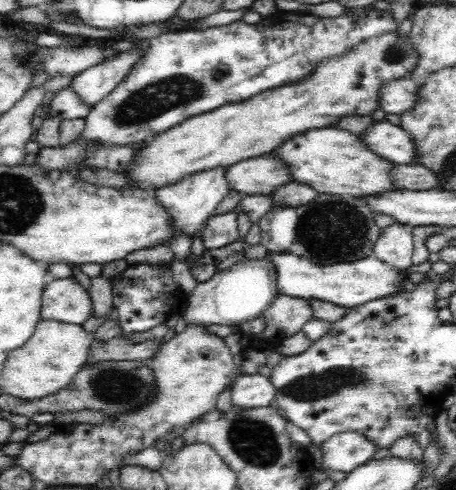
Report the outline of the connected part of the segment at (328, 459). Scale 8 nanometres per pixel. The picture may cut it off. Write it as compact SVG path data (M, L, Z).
M354 430L334 434L318 447L322 448L322 469L345 473L366 464L378 451L374 442Z

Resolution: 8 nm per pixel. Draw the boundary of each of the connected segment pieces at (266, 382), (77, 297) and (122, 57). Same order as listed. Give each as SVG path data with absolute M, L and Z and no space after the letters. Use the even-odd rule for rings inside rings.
M260 373L240 374L230 386L232 404L241 409L253 409L261 406L270 407L276 398L276 389L270 378Z
M73 277L49 282L41 296L42 320L84 324L92 314L93 303L89 292Z
M137 45L135 49L127 52L117 52L110 60L88 66L73 78L71 89L75 90L90 108L96 106L96 103L108 96L129 74L131 68L140 60L139 52Z

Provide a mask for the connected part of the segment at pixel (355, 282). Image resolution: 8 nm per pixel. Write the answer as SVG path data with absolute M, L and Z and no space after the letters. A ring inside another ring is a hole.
M268 254L276 267L276 286L279 294L286 294L292 298L315 298L322 302L346 307L348 310L361 306L379 298L390 297L398 293L396 284L404 282L408 276L406 272L396 274L392 267L374 257L361 258L357 261L343 262L331 265L319 265L308 258L294 254Z

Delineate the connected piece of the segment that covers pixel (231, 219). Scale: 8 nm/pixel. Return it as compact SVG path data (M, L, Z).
M226 212L211 217L202 230L200 239L207 250L220 249L239 239L238 216L236 212Z

